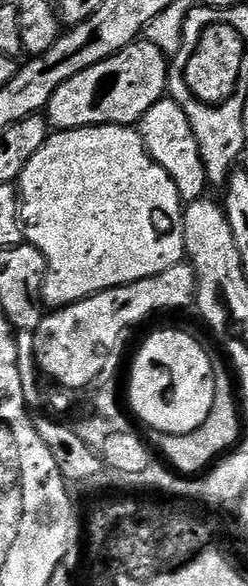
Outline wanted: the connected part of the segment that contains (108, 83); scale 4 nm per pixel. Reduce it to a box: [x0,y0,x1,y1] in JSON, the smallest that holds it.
[47,41,169,131]

